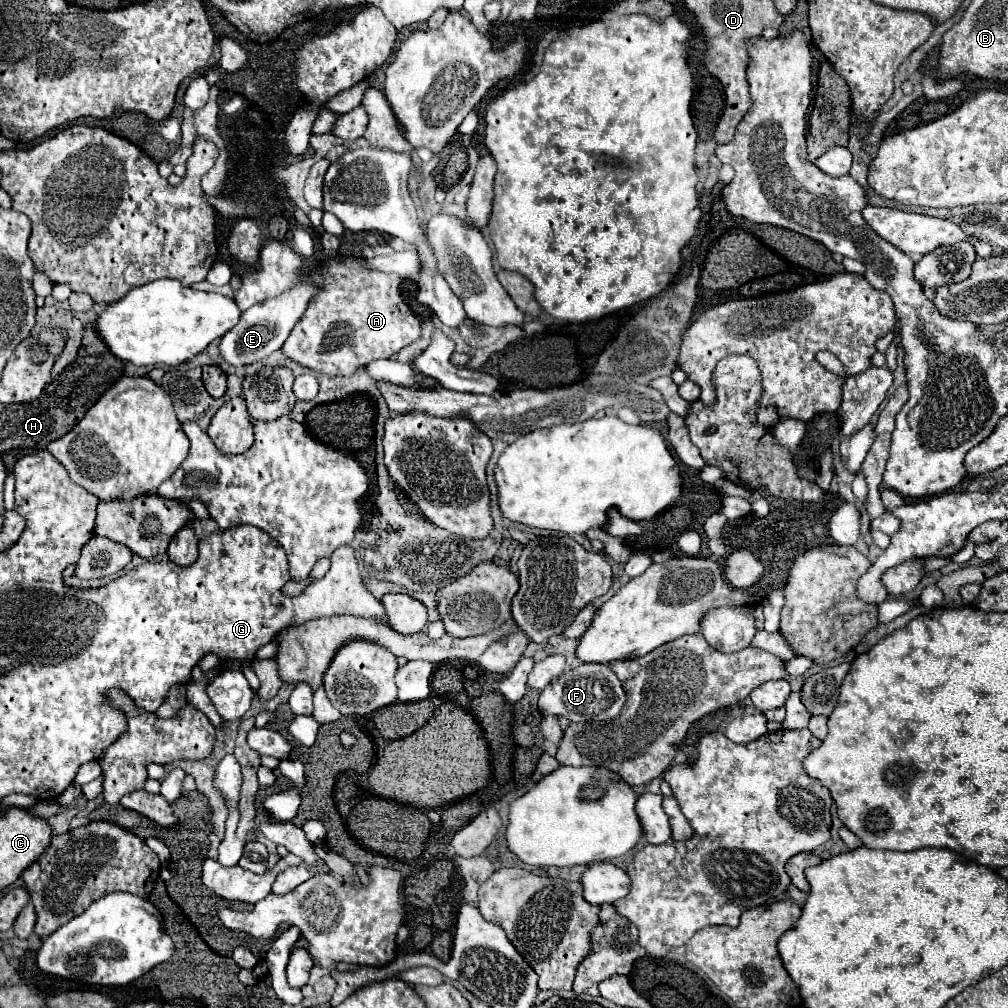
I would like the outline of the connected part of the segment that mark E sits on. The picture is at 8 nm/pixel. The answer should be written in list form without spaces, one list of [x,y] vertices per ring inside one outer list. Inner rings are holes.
[[[302,282],[294,290],[284,292],[276,298],[270,298],[270,300],[256,304],[256,306],[248,308],[246,312],[242,312],[240,322],[232,330],[228,330],[220,340],[220,346],[218,346],[220,358],[234,368],[242,368],[242,366],[260,362],[266,356],[270,356],[272,352],[280,350],[284,340],[288,338],[290,330],[294,328],[298,318],[304,314],[304,308],[306,308],[308,300],[314,296],[314,292],[316,292],[316,286]]]

